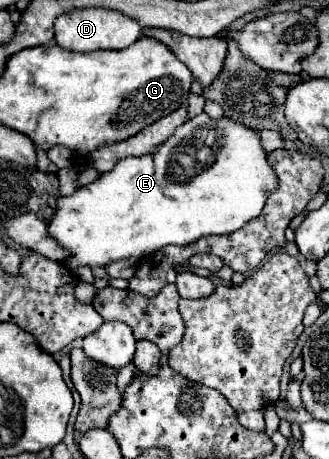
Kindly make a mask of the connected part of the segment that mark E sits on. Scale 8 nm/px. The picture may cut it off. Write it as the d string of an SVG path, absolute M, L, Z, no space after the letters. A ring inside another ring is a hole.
M202 112L180 126L180 130L152 154L144 158L124 158L124 162L118 162L108 174L100 174L92 184L80 186L66 198L58 198L58 210L48 230L52 238L72 252L66 266L76 274L80 266L106 266L112 260L146 256L170 244L188 246L202 236L232 234L262 212L266 198L276 186L278 178L272 166L268 166L268 154L264 152L258 132L228 116L214 120Z

